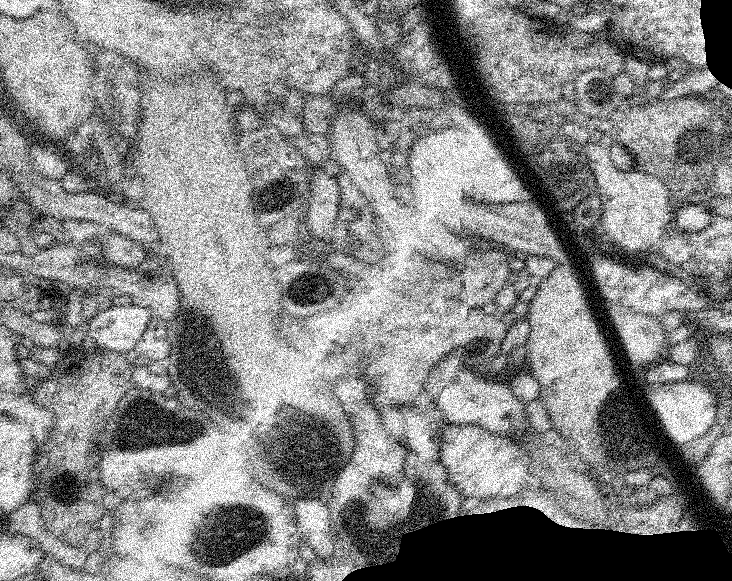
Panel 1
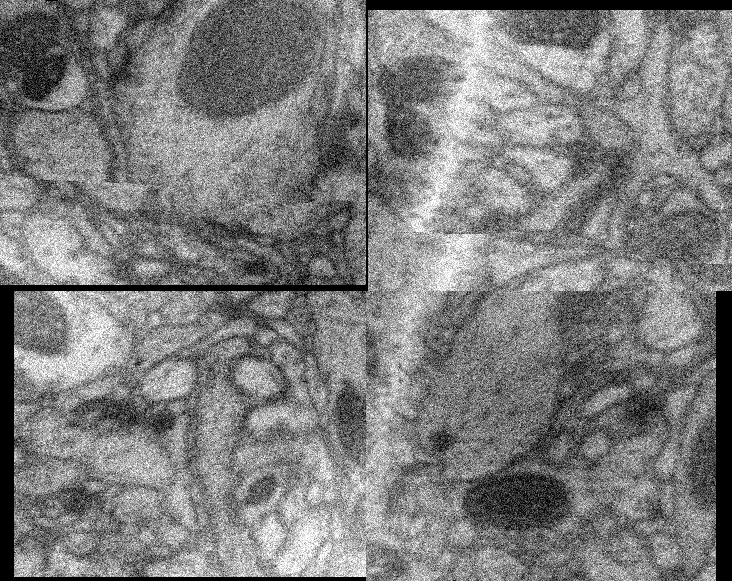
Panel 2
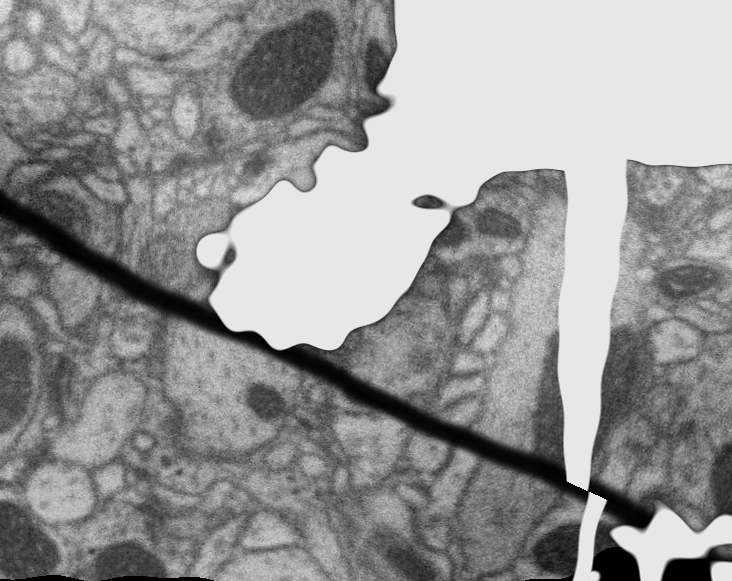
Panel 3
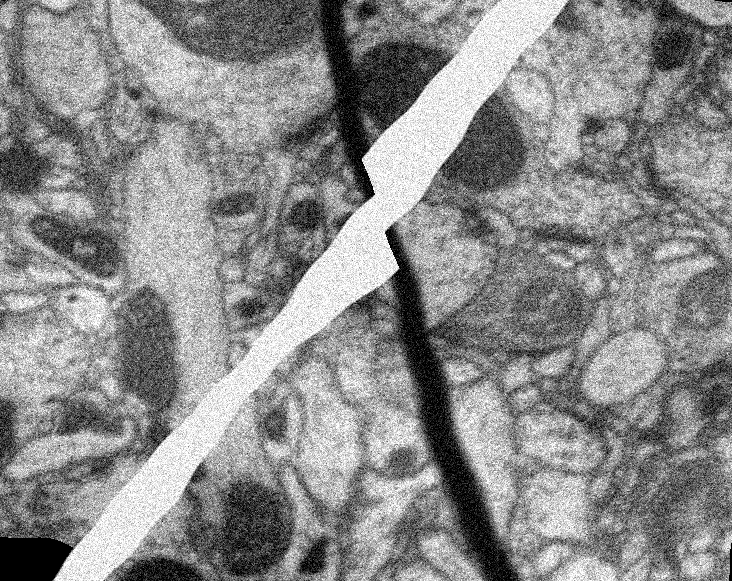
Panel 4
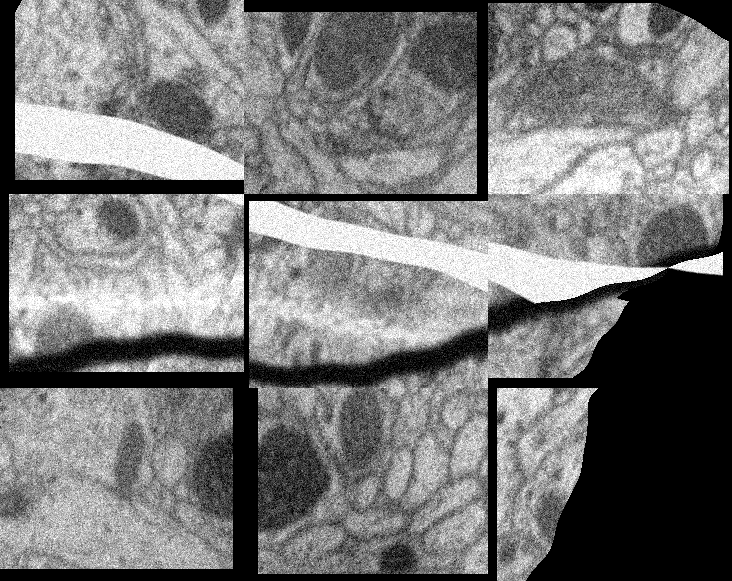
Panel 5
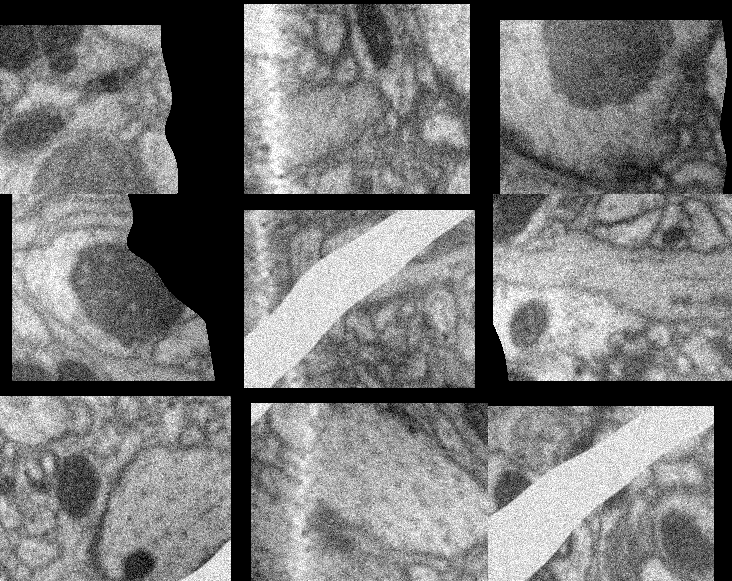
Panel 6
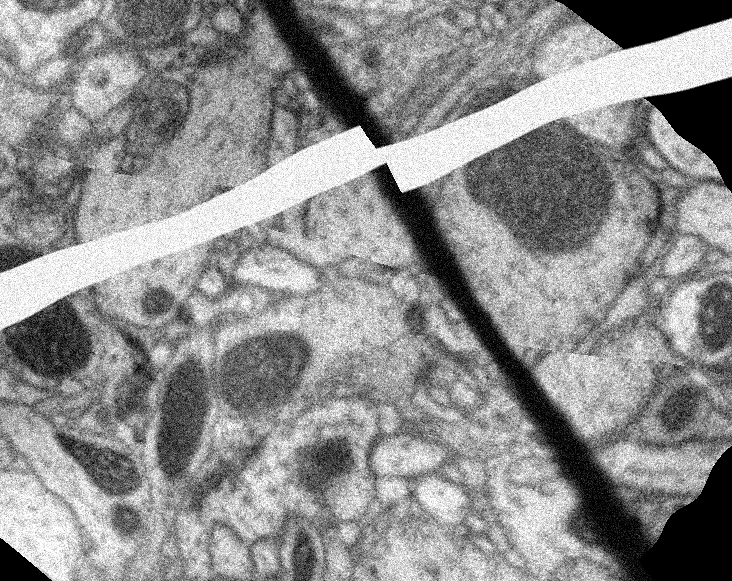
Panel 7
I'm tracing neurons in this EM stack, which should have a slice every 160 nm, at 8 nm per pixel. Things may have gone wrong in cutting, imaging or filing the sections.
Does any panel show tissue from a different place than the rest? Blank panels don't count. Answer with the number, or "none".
5

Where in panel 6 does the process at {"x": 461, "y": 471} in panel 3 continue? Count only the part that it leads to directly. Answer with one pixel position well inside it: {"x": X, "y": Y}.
{"x": 632, "y": 234}

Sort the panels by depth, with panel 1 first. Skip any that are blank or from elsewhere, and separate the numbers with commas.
1, 4, 3, 6, 2, 7

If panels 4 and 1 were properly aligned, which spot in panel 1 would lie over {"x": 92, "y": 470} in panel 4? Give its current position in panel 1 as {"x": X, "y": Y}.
{"x": 175, "y": 484}

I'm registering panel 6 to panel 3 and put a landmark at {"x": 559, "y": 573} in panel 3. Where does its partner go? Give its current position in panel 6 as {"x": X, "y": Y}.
{"x": 511, "y": 319}

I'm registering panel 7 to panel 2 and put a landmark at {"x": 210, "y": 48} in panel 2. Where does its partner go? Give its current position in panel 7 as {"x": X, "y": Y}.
{"x": 591, "y": 206}

